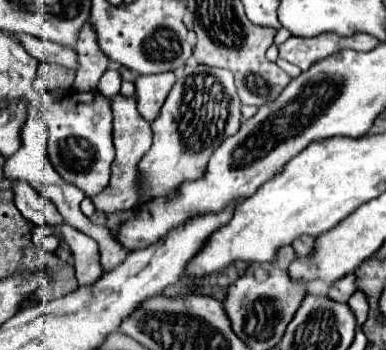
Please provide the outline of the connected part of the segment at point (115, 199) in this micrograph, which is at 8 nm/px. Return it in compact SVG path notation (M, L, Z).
M122 95L112 97L112 113L114 113L114 147L116 157L112 161L112 177L106 189L102 189L98 195L90 197L94 207L104 213L118 213L118 211L130 211L138 205L138 189L136 189L136 169L138 161L144 157L144 153L152 145L152 129L150 123L140 117L136 111L136 99L126 99Z

